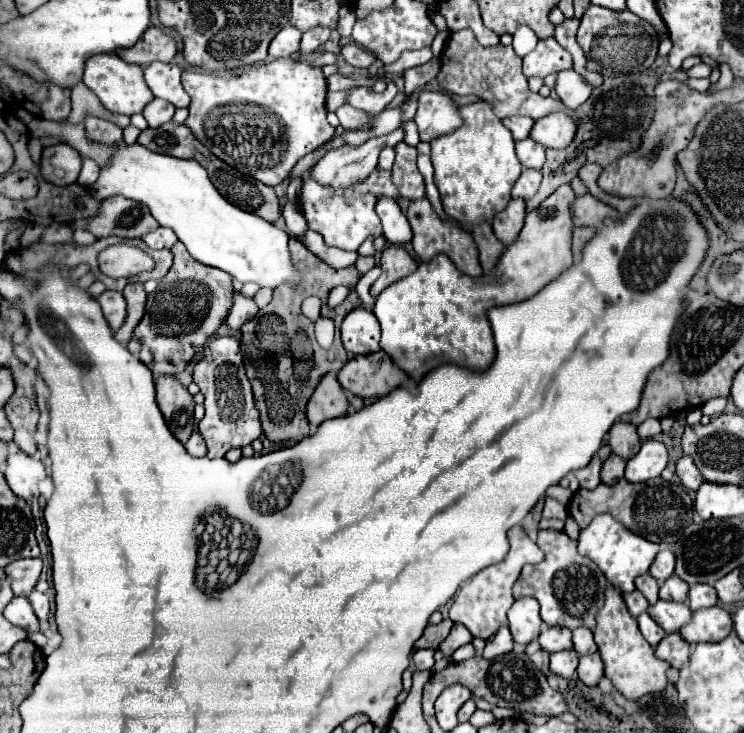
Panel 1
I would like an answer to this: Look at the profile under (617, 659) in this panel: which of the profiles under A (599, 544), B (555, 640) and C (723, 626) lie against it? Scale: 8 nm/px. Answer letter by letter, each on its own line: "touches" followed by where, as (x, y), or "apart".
A: touches (616, 587)
B: apart
C: apart

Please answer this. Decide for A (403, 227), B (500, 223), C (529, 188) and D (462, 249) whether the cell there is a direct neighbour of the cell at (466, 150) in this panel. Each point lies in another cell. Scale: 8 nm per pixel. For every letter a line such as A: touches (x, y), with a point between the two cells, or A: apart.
A: apart
B: touches (501, 210)
C: touches (515, 182)
D: touches (458, 223)

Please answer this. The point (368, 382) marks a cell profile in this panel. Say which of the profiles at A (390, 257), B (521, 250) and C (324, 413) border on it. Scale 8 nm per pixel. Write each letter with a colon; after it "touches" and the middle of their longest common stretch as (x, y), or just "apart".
A: apart
B: touches (395, 362)
C: touches (340, 385)

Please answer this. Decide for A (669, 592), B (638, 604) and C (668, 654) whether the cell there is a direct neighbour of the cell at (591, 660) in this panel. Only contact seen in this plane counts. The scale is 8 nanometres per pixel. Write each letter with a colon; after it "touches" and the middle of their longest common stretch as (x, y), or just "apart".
A: apart
B: apart
C: apart

